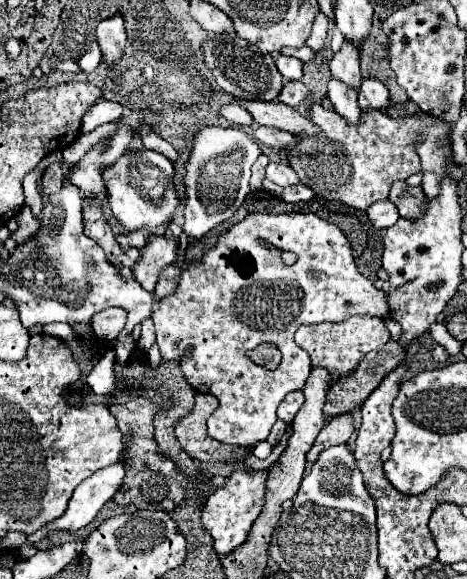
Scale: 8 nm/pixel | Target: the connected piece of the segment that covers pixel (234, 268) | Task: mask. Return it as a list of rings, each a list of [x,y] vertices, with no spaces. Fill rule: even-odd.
[[[249,214],[241,222],[233,224],[223,236],[219,236],[215,248],[203,254],[199,260],[183,260],[179,264],[181,274],[177,278],[175,294],[165,296],[155,312],[157,344],[163,360],[177,360],[187,382],[197,392],[213,394],[219,400],[215,412],[207,418],[207,432],[211,438],[253,450],[257,442],[267,440],[271,426],[277,422],[277,406],[293,390],[303,390],[309,374],[311,362],[309,354],[301,350],[293,334],[301,324],[319,322],[341,322],[349,316],[377,316],[387,318],[387,294],[377,290],[371,280],[367,280],[355,266],[353,250],[345,234],[327,220],[315,214]],[[277,250],[293,250],[299,260],[293,266],[285,266]],[[261,342],[275,344],[283,360],[277,370],[267,370],[257,366],[247,352]]]

